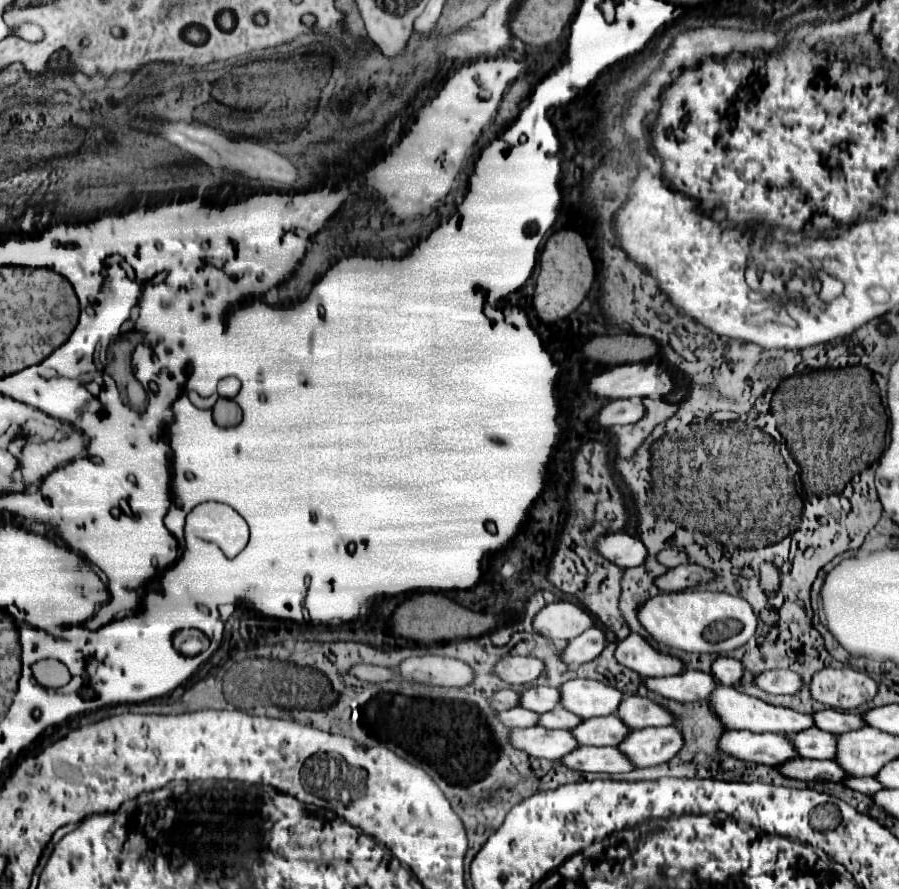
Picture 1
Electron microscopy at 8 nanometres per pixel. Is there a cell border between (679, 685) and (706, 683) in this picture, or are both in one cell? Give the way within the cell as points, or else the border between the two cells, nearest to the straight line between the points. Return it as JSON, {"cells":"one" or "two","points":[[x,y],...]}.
{"cells":"one","points":[[692,680]]}

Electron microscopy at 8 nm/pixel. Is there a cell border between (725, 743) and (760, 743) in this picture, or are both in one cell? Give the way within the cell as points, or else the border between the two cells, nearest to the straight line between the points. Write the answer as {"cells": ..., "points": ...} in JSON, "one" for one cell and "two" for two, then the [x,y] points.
{"cells":"one","points":[[742,744]]}

